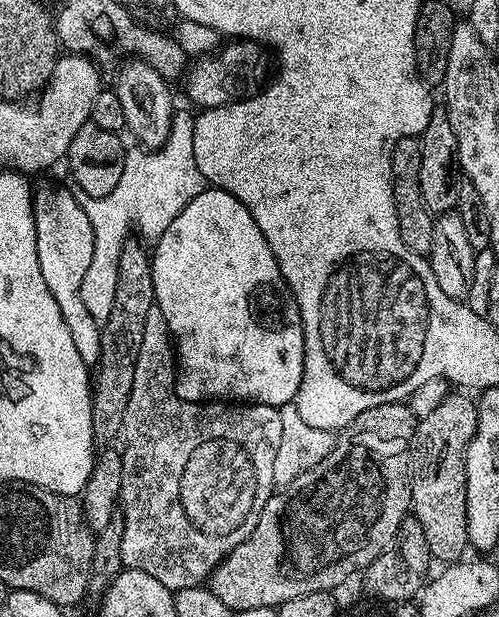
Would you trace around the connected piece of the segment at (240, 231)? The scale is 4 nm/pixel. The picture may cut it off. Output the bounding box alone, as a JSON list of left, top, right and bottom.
[150,186,304,407]

